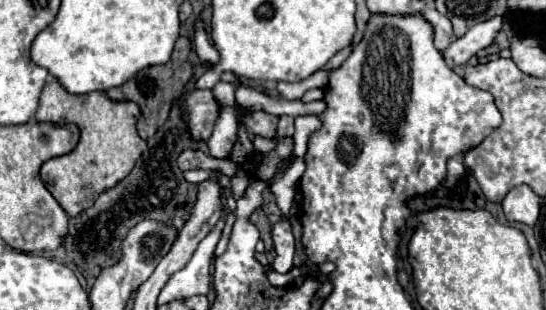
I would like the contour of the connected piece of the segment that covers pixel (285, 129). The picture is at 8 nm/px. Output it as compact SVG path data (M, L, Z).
M281 116L279 120L279 126L277 126L277 136L279 138L285 138L285 136L293 136L293 116Z

